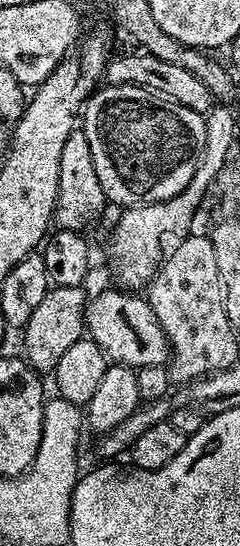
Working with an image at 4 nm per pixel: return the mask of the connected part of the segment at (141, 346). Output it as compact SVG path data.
M120 287L105 289L88 298L85 306L85 327L88 340L105 352L110 362L139 370L152 365L165 365L171 356L169 340L155 319L155 311L144 296Z

